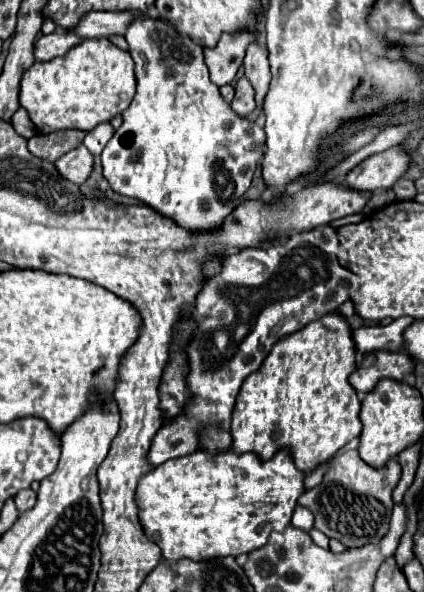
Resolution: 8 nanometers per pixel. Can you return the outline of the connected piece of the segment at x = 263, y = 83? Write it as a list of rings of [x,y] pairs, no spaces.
[[[252,42],[244,56],[244,70],[246,78],[252,82],[256,90],[256,106],[262,108],[264,96],[270,84],[270,64],[268,64],[268,50],[260,42]]]

